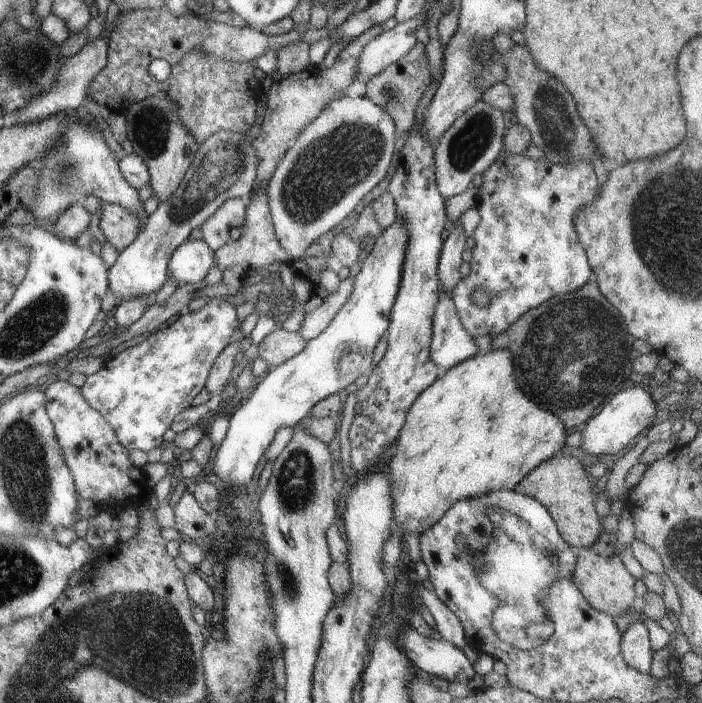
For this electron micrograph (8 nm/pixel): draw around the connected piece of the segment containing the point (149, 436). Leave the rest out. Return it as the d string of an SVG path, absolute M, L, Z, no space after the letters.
M222 296L212 297L199 310L186 310L179 315L180 317L165 329L159 329L143 342L109 357L98 372L87 376L81 387L87 402L94 410L102 413L114 428L120 444L127 450L138 449L148 452L154 447L160 447L164 442L163 434L170 428L172 420L191 406L194 397L204 390L214 360L232 342L232 335L236 328L241 326L236 317L234 301Z

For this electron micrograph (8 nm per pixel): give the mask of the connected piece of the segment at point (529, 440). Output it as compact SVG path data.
M506 348L479 352L447 370L442 378L437 378L408 409L396 440L396 454L388 464L394 522L396 527L400 526L403 536L422 535L430 530L462 498L512 490L538 464L560 454L567 437L564 422L552 412L538 408L538 404L518 388L512 364L514 356Z

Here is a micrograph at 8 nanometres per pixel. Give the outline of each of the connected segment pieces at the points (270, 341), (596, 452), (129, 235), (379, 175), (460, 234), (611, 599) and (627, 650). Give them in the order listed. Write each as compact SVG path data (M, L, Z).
M288 327L276 328L259 343L259 357L273 368L302 352L307 344L298 330L288 332Z
M635 384L633 388L620 390L610 397L599 414L587 420L584 430L581 432L582 439L578 450L581 455L590 455L595 459L602 454L616 454L622 448L626 448L642 430L652 426L652 420L656 414L658 414L658 406L652 400L647 388Z
M107 203L103 211L96 215L95 228L104 241L110 242L118 252L122 252L136 240L140 220L132 210L126 210L119 204Z
M344 95L330 101L290 144L268 183L270 212L280 244L294 259L305 258L306 248L321 234L340 224L374 186L388 174L397 151L398 132L394 121L378 104L366 97Z
M456 221L455 224L447 240L443 242L438 268L439 290L446 292L450 298L452 298L452 290L462 276L460 273L460 264L463 262L462 252L469 237L466 236L460 222Z
M605 531L598 536L596 544L588 548L578 548L575 551L577 561L573 579L578 590L582 592L582 596L586 598L586 602L602 614L606 612L611 618L627 614L637 600L634 588L636 580L624 565L619 554L616 532Z
M634 620L627 626L621 638L622 656L630 668L636 668L646 674L651 669L653 654L650 647L648 628L640 620Z

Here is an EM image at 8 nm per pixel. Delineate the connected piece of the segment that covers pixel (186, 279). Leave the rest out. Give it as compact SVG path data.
M188 239L176 248L167 270L179 284L194 284L204 279L214 262L215 251L203 239Z

